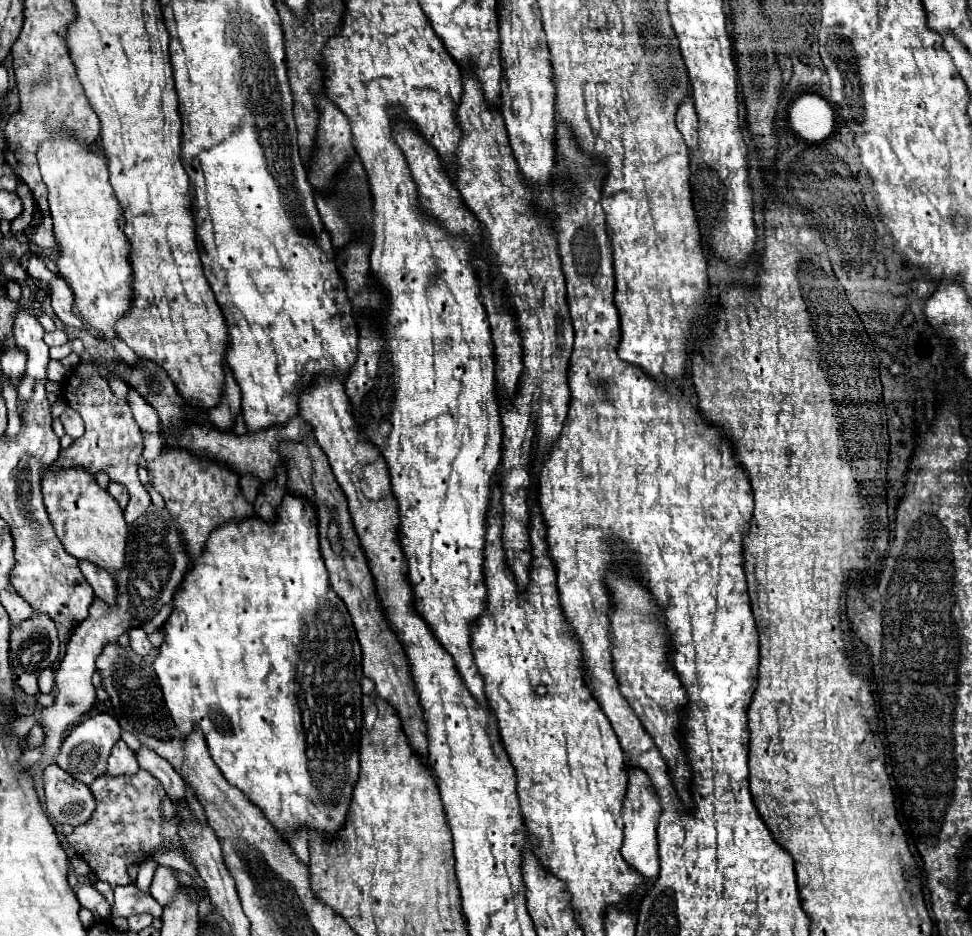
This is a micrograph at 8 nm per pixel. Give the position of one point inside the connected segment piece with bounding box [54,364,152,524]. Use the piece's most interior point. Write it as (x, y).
(112, 442)

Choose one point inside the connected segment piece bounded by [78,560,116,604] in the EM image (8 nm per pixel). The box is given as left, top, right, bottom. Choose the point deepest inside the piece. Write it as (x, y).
(104, 586)

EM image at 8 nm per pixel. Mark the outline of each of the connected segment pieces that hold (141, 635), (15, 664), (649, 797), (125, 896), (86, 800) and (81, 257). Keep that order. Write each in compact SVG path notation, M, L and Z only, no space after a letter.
M132 628L130 630L130 646L140 656L148 656L150 650L152 650L152 644L150 644L150 640L148 640L148 636L146 636L146 632L142 628Z
M34 612L34 616L26 622L22 622L20 626L12 628L10 634L10 664L12 664L12 672L16 678L16 684L30 696L38 696L40 688L38 688L38 676L44 668L50 668L56 658L58 658L58 634L56 634L56 626L52 622L50 616Z
M628 768L628 778L630 780L628 780L626 799L622 809L625 828L621 854L628 864L632 864L652 884L652 880L658 876L656 828L658 826L658 814L662 812L662 806L658 804L658 796L656 796L654 788L650 788L650 778L644 772L630 772L630 768Z
M128 884L114 888L114 912L126 918L132 914L152 914L160 918L162 906L150 894L138 890L136 884Z
M52 764L44 772L44 790L46 790L46 812L58 824L84 824L94 808L94 796L90 788L78 780L74 780L60 766Z
M58 132L38 148L38 164L48 186L54 236L60 244L58 272L70 282L80 316L106 340L118 338L114 324L130 310L132 268L128 262L130 242L124 234L124 216L108 182L102 152L86 152L78 140Z

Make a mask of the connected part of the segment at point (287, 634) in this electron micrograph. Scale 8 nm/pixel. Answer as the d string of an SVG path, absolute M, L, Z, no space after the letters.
M290 496L282 502L278 516L274 522L266 522L260 516L250 516L252 520L242 520L242 524L226 524L222 528L214 528L214 532L206 540L206 548L202 556L198 556L182 584L178 586L172 602L172 614L162 624L164 642L158 648L158 656L154 660L154 670L164 692L164 702L174 718L180 734L188 734L194 728L202 730L206 744L210 748L210 756L222 770L228 782L240 788L272 822L272 826L280 834L296 832L302 826L316 828L334 836L346 820L346 812L350 806L350 796L354 784L358 780L360 764L358 764L358 746L360 746L360 728L362 728L362 660L360 660L360 644L356 640L356 632L350 620L350 614L338 594L330 588L328 570L324 566L320 546L318 546L318 516L314 512L314 504L306 504L306 500L298 500L298 496Z

